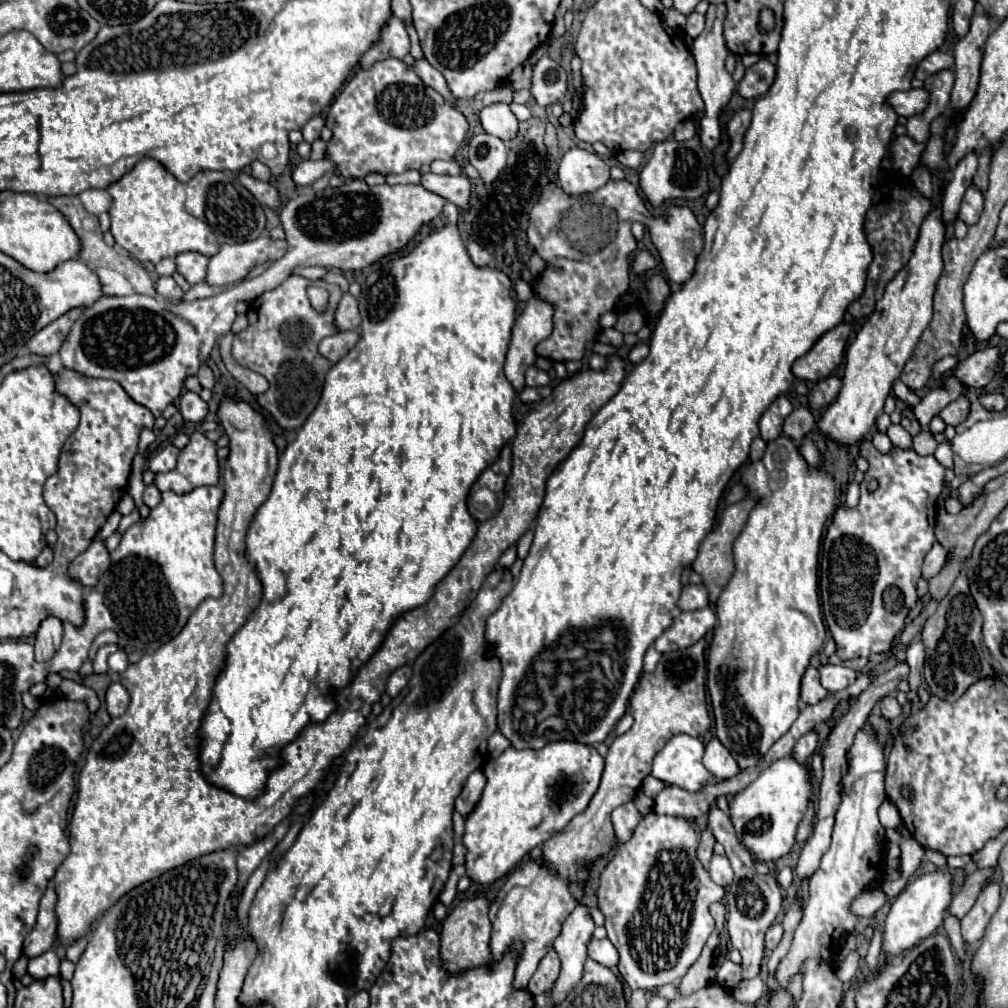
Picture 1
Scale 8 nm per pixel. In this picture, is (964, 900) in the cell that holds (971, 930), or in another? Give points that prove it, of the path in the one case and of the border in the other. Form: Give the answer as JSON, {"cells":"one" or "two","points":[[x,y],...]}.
{"cells":"two","points":[[961,920],[974,906],[983,886],[991,878],[996,877]]}

